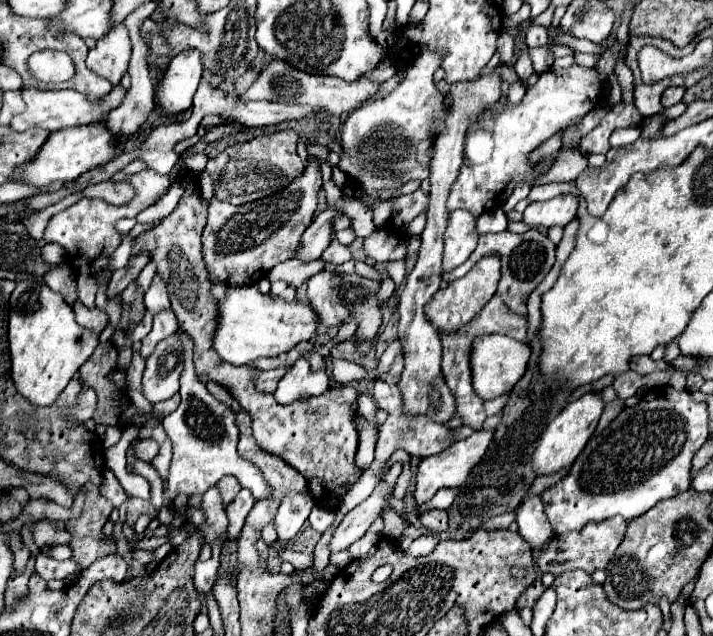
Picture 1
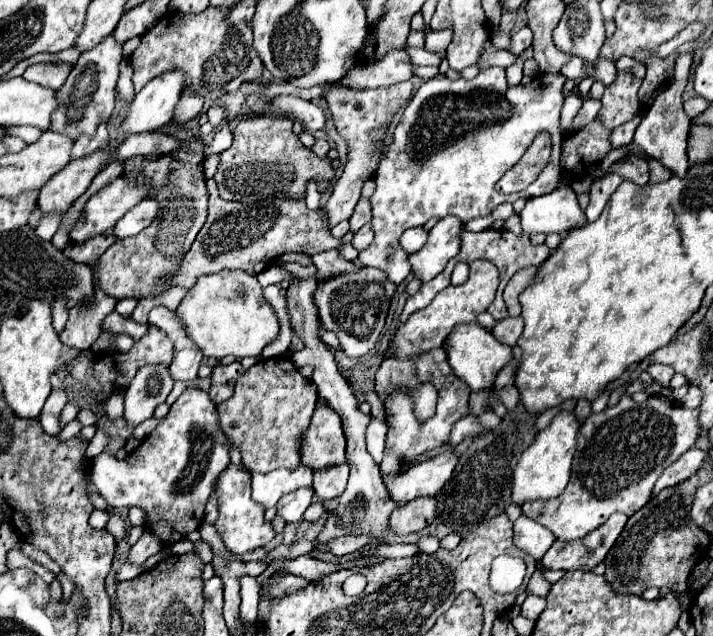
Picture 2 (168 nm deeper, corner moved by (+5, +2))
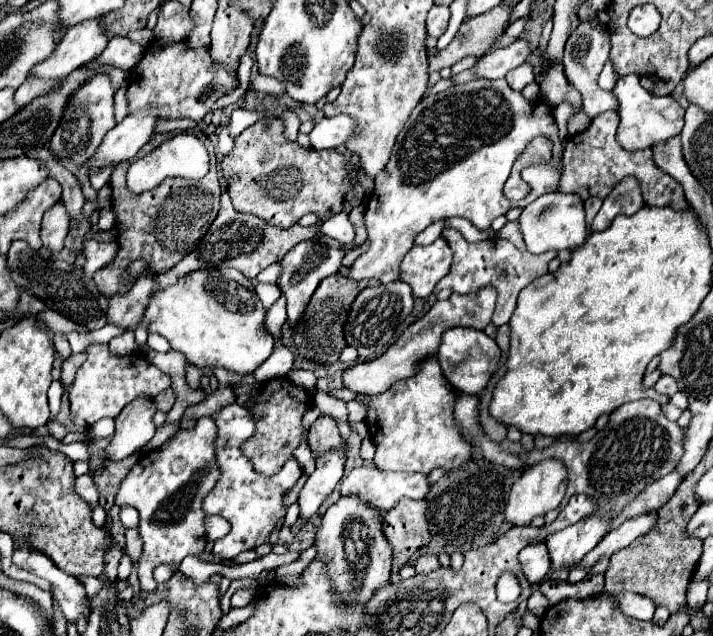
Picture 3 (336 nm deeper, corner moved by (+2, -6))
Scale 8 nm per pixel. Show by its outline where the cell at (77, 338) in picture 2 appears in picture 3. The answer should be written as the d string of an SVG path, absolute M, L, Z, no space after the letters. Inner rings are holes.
M86 352L72 354L70 358L64 360L64 364L62 364L62 378L60 378L62 384L64 384L64 388L70 388L72 386L72 380L76 376L76 370L84 364L84 360L86 360Z

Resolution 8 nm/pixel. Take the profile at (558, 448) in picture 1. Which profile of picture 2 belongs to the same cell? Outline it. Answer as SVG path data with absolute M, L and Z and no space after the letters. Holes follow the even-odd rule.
M561 410L545 430L537 432L531 446L521 454L515 474L513 474L513 502L515 504L523 504L525 500L537 500L537 498L553 498L565 490L569 482L571 460L577 450L579 426L581 424L573 412Z

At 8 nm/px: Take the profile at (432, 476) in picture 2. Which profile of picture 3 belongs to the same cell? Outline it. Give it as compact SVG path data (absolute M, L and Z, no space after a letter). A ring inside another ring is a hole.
M354 468L348 478L342 480L342 496L356 494L374 510L386 512L402 496L422 500L428 494L428 478L424 474L384 472L378 468Z

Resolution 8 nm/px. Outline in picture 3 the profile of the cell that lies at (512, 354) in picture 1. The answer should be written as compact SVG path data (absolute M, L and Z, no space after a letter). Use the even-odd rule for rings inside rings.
M458 326L458 328L448 328L442 334L442 344L438 348L438 362L440 362L442 374L456 390L464 394L480 394L486 388L488 380L492 378L498 366L498 360L500 360L498 344L482 330Z

